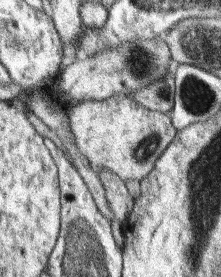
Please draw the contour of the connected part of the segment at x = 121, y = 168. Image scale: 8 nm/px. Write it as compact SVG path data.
M116 94L102 101L88 100L71 105L68 114L70 130L78 151L89 161L89 167L95 172L105 169L115 173L120 179L144 179L156 163L158 157L168 147L168 144L176 136L176 129L172 124L170 114L151 110L139 103L130 95Z

